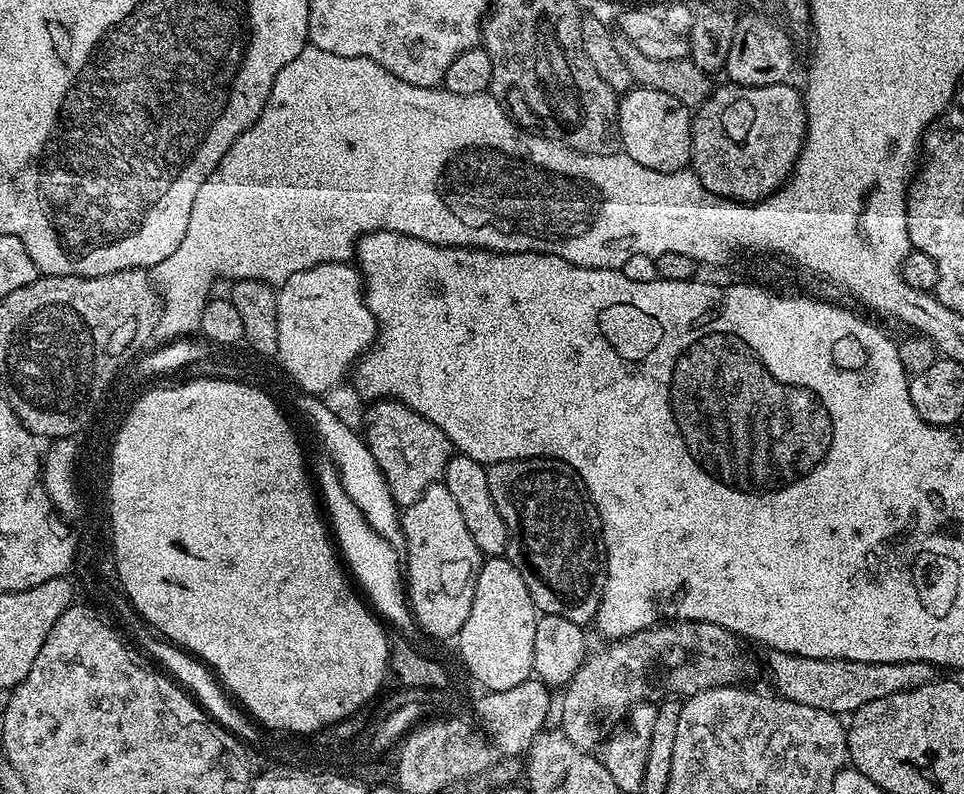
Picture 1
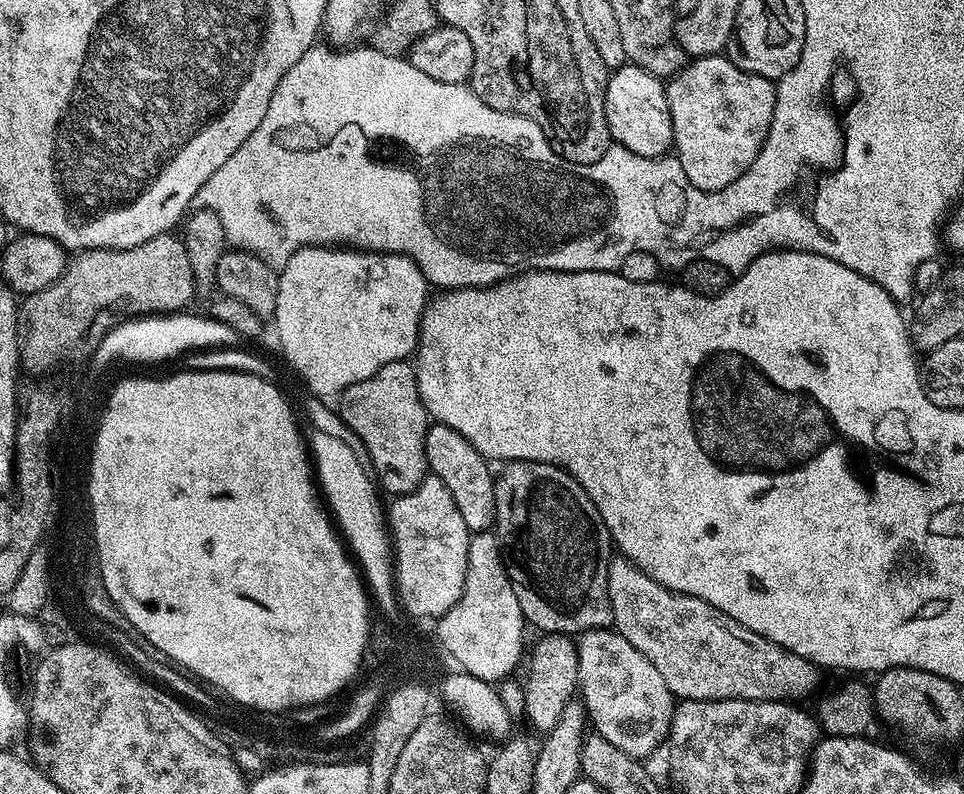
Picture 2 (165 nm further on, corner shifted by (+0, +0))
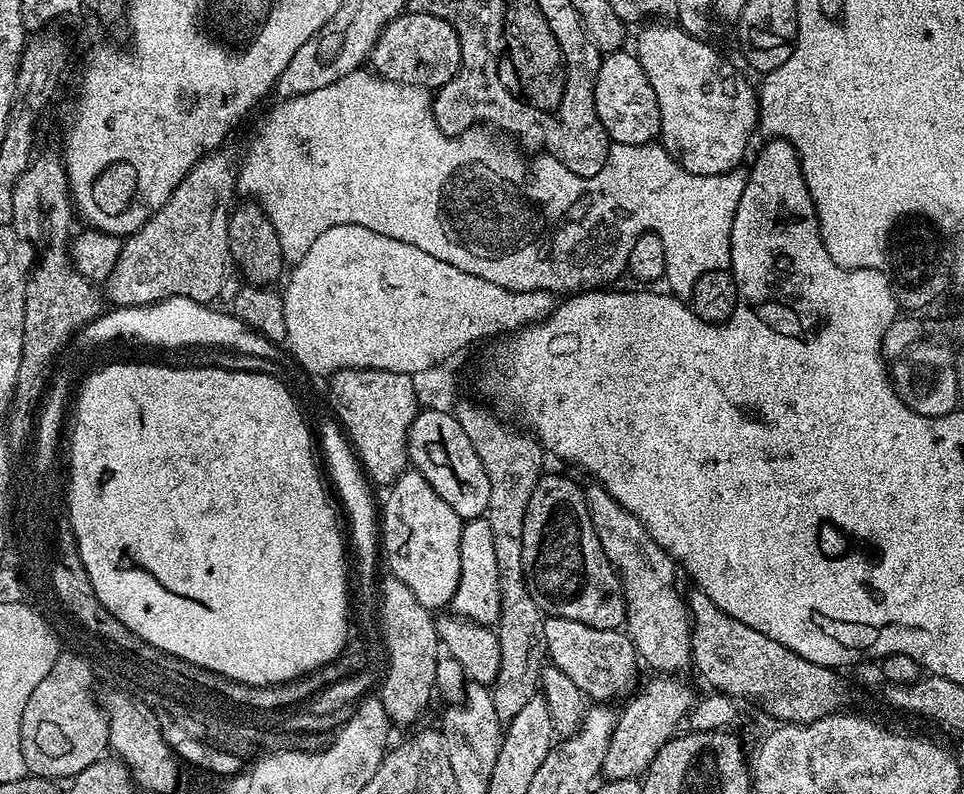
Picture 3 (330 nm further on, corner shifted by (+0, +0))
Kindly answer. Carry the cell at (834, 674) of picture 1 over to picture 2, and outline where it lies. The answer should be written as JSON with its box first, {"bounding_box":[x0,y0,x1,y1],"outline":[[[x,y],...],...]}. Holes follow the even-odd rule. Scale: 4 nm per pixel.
{"bounding_box":[608,554,822,702],"outline":[[[619,554],[613,555],[612,559],[608,561],[608,597],[612,607],[612,623],[615,631],[620,632],[622,638],[626,638],[626,642],[630,642],[630,646],[634,646],[634,650],[638,650],[638,654],[650,658],[650,663],[658,669],[658,674],[662,674],[662,679],[666,681],[666,686],[670,686],[673,697],[679,698],[681,701],[783,700],[785,702],[800,702],[803,696],[810,695],[820,684],[822,672],[817,665],[790,650],[786,650],[782,646],[778,646],[774,642],[770,642],[766,638],[762,638],[762,634],[754,634],[754,630],[746,630],[746,626],[742,626],[742,622],[734,622],[734,618],[722,614],[722,610],[710,606],[710,602],[706,602],[702,598],[694,598],[690,594],[675,592],[658,582],[654,582],[654,578],[647,576],[638,566],[634,566],[625,556]]]}

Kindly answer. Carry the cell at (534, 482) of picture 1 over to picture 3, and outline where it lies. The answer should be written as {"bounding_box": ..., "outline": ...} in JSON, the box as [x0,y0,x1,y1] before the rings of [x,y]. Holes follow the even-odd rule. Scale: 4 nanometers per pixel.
{"bounding_box":[522,475,628,630],"outline":[[[541,475],[530,494],[530,506],[526,506],[526,522],[522,530],[522,570],[526,574],[530,598],[534,598],[541,612],[548,616],[570,618],[598,630],[619,629],[625,623],[628,604],[624,600],[620,575],[606,558],[602,542],[598,542],[598,534],[594,534],[594,522],[590,522],[590,510],[584,497],[585,489],[579,488],[568,476],[548,475]]]}

